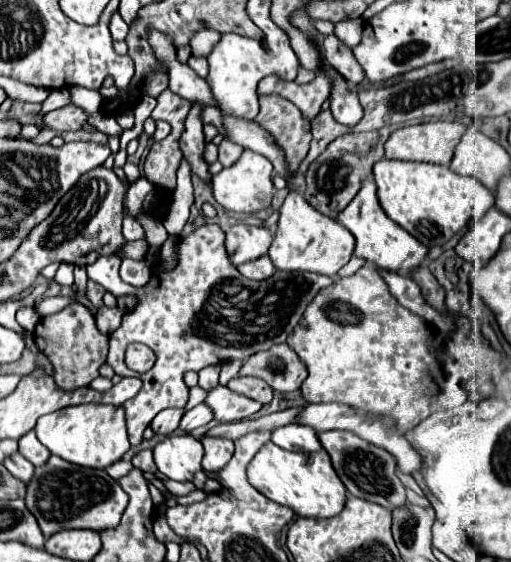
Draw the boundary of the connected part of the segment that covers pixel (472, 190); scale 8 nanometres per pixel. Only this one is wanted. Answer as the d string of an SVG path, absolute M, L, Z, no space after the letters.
M384 158L374 164L372 174L378 186L378 200L386 216L428 248L446 244L468 224L470 218L478 220L494 206L494 196L486 186L482 186L482 182L454 174L448 166Z

